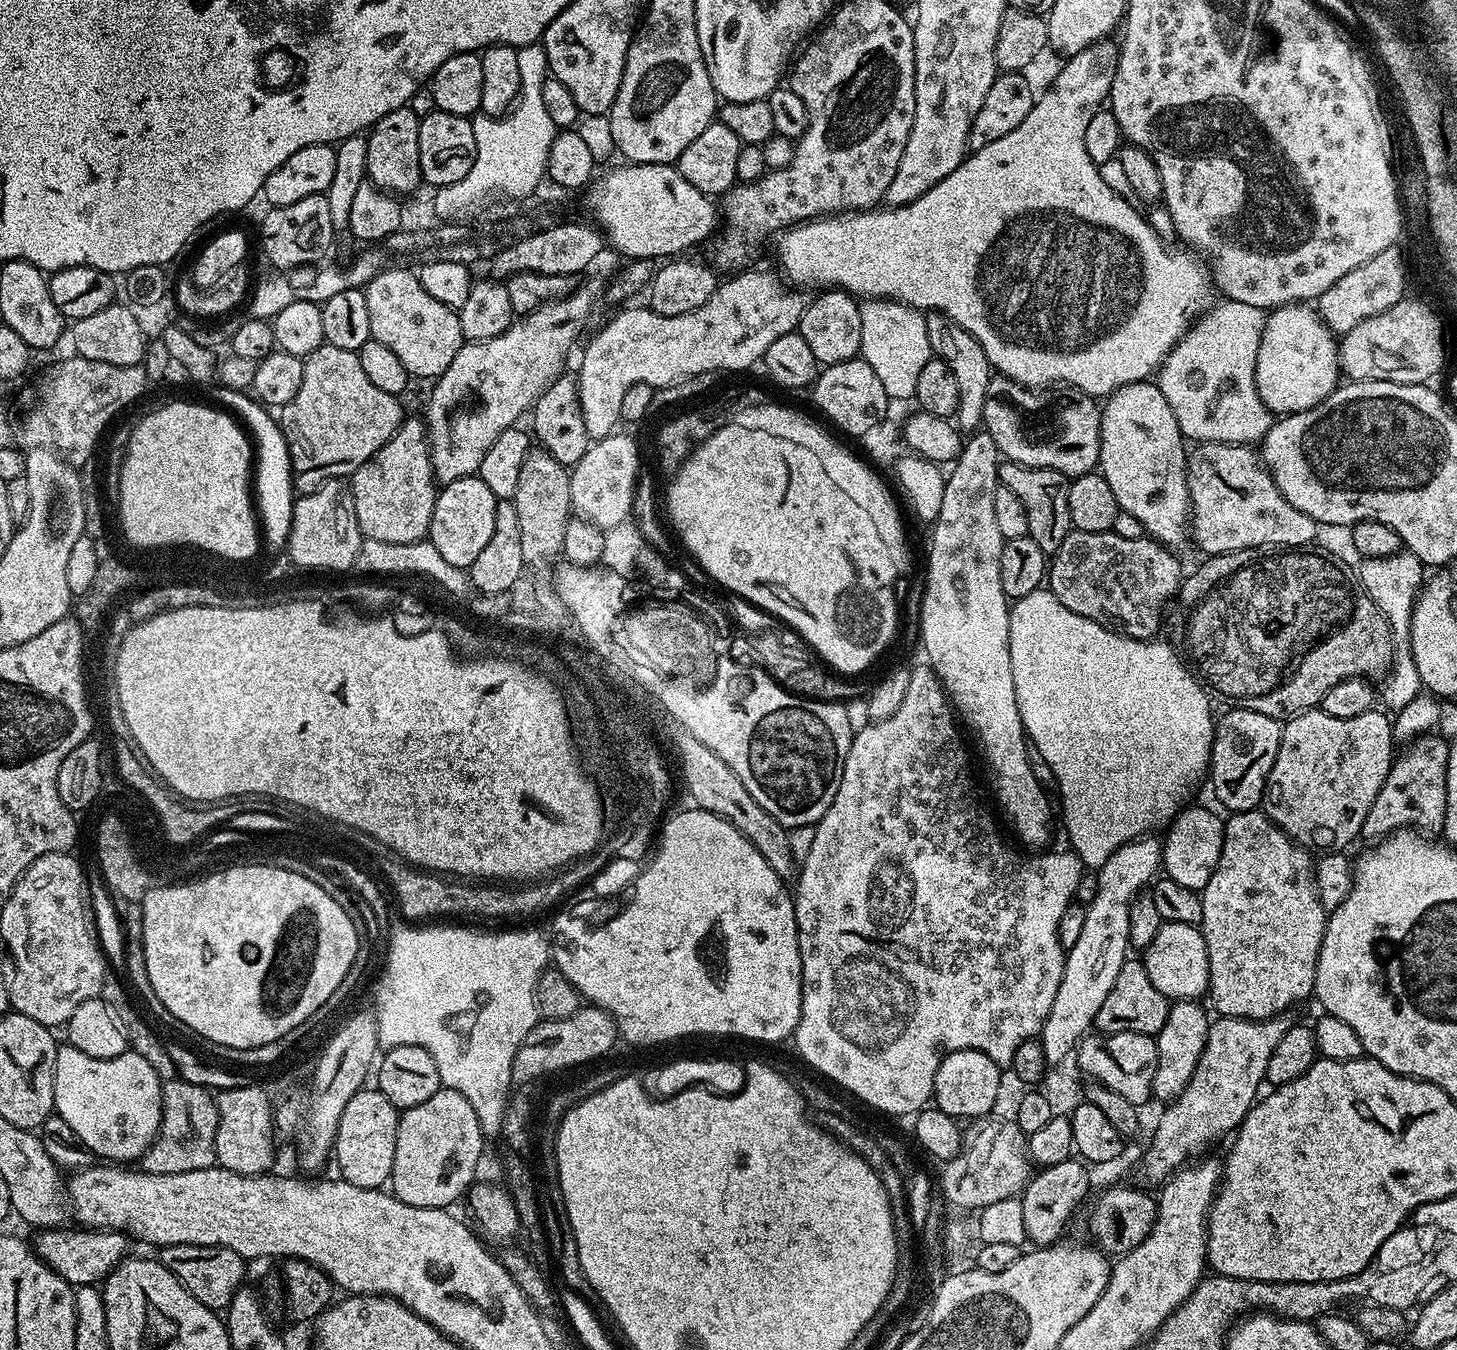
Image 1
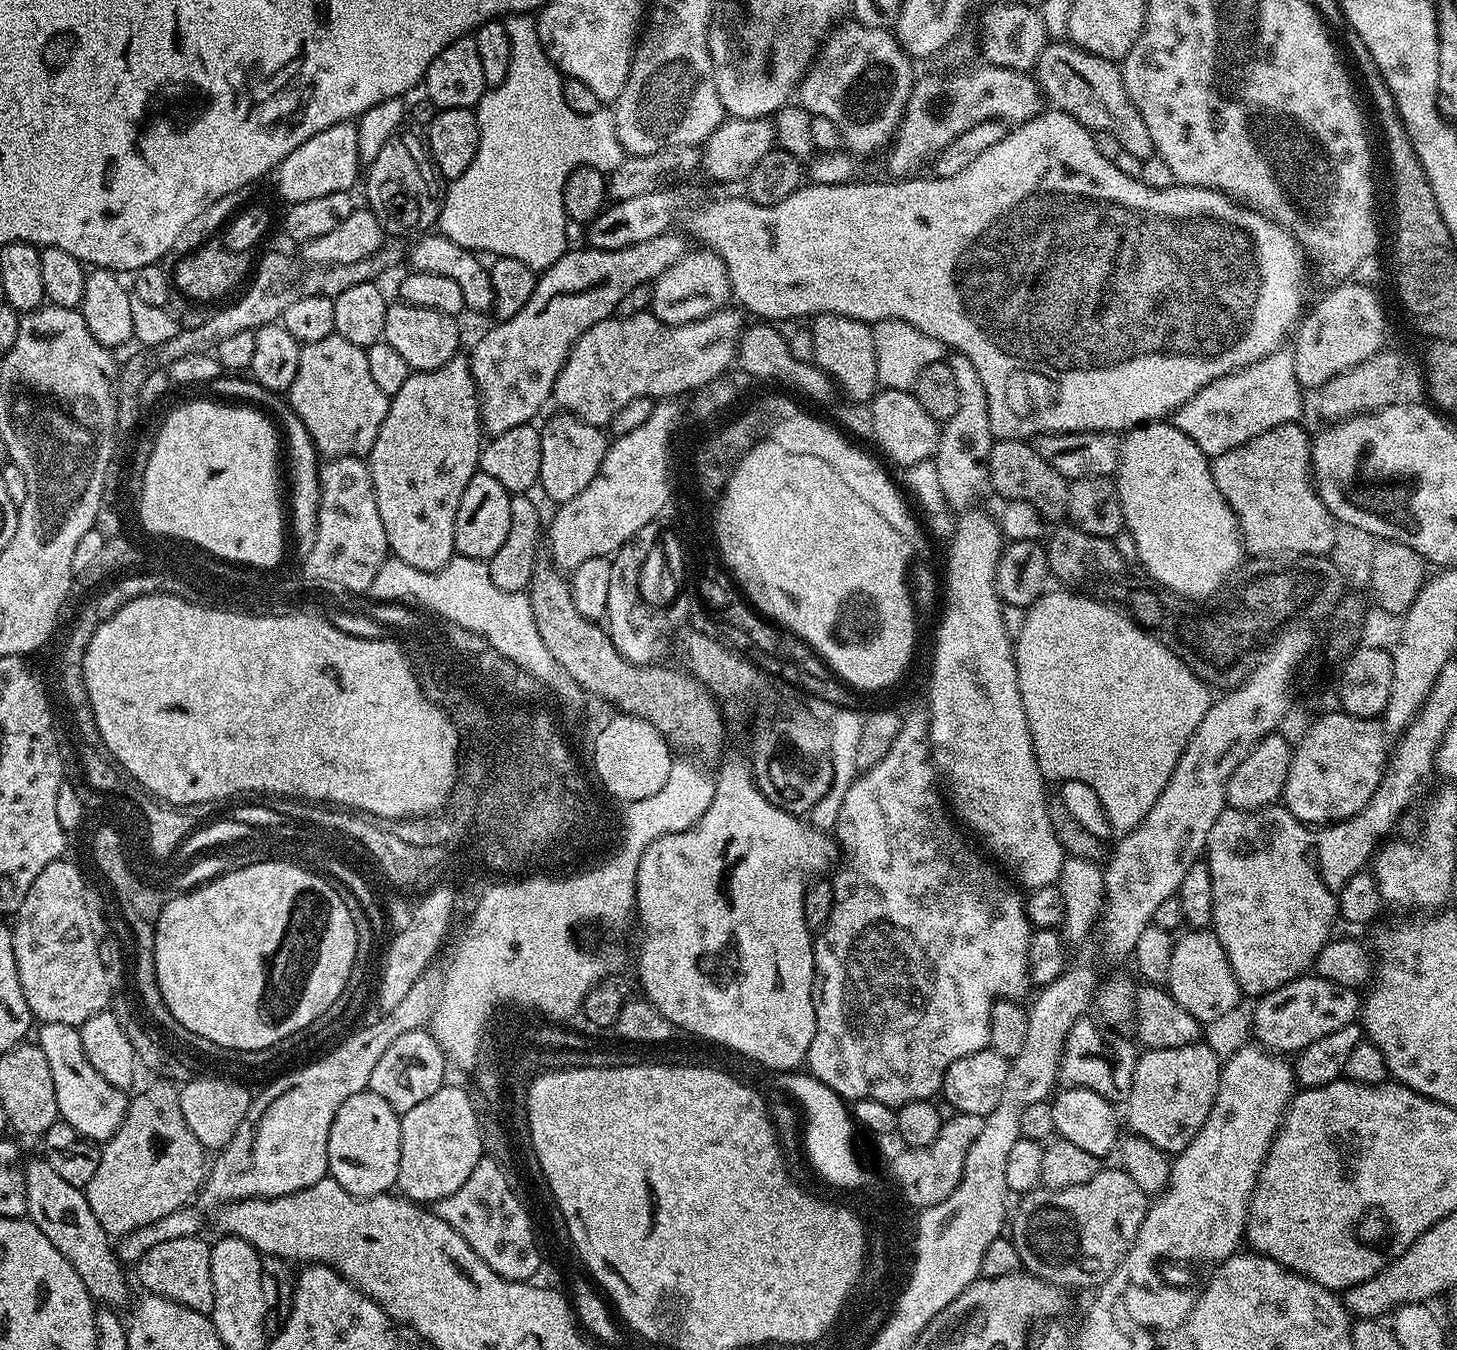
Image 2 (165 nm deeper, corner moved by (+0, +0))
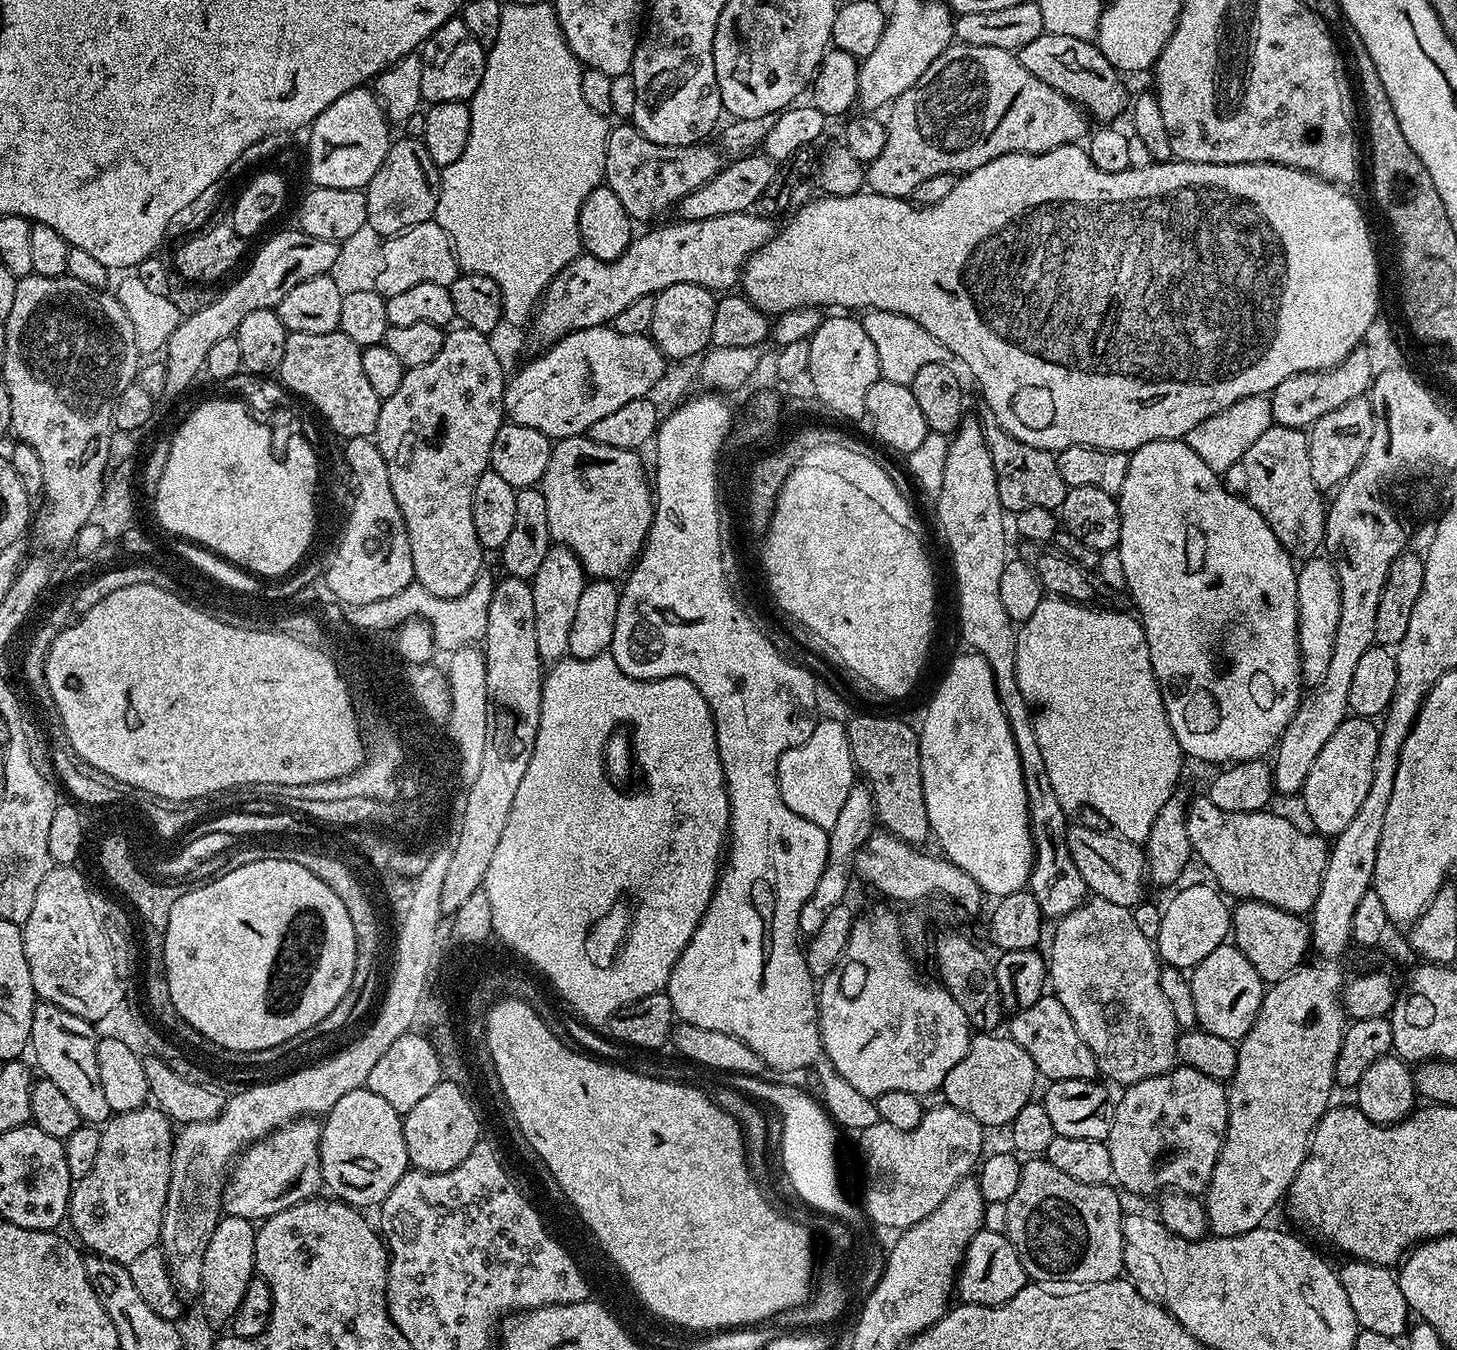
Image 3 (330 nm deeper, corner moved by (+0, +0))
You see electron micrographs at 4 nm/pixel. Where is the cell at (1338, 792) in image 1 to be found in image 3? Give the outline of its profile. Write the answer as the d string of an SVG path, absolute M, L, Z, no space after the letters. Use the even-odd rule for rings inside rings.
M1349 715L1340 723L1338 730L1330 734L1330 742L1322 746L1318 758L1314 758L1314 766L1310 766L1310 774L1306 774L1302 797L1304 812L1312 819L1311 827L1319 835L1334 838L1346 830L1354 814L1358 814L1358 806L1362 806L1366 793L1370 791L1379 741L1380 729L1371 719Z

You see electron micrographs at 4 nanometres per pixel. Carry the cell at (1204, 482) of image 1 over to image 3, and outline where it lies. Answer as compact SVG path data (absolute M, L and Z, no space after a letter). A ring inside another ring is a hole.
M1273 423L1230 470L1222 473L1222 479L1229 492L1242 497L1266 518L1289 556L1311 558L1325 547L1326 500L1320 497L1322 490L1310 474L1310 442L1305 429Z

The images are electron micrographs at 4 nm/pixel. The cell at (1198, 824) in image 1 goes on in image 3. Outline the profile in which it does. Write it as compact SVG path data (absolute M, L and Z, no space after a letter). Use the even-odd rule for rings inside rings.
M1211 883L1208 884L1190 884L1178 891L1168 904L1165 903L1156 941L1157 955L1165 965L1191 970L1229 939L1232 929L1231 907L1226 904L1223 893Z

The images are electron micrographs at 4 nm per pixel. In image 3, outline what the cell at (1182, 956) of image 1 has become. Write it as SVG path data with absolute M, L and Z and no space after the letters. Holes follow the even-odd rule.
M1225 942L1191 969L1190 979L1197 1025L1203 1031L1218 1034L1218 1038L1233 1042L1243 1040L1258 1018L1266 991L1264 979L1250 966L1246 954L1237 950L1235 943Z

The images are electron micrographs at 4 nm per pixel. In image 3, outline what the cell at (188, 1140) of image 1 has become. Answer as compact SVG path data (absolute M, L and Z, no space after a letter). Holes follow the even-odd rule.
M155 1106L121 1112L103 1125L98 1142L98 1159L86 1178L73 1183L72 1197L68 1199L67 1219L70 1224L72 1220L72 1228L77 1236L75 1239L85 1249L88 1247L91 1255L128 1265L138 1258L138 1254L159 1245L166 1196L170 1190L173 1145L173 1121Z

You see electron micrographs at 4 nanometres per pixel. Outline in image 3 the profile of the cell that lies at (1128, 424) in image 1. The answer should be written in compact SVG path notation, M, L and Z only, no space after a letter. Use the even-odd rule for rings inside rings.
M1183 439L1179 440L1155 440L1154 442L1146 442L1135 452L1131 453L1128 458L1128 469L1126 470L1126 482L1122 482L1122 490L1118 493L1118 503L1120 506L1120 521L1122 522L1122 530L1120 531L1120 557L1122 558L1122 574L1124 575L1123 587L1128 588L1128 592L1132 595L1132 600L1136 603L1135 611L1138 613L1140 625L1144 628L1144 637L1146 638L1146 646L1150 650L1150 666L1152 673L1156 679L1156 685L1160 688L1162 694L1162 702L1166 710L1166 718L1170 722L1170 730L1174 732L1174 738L1178 738L1178 746L1181 753L1185 757L1193 756L1196 760L1205 760L1208 764L1216 764L1215 766L1231 766L1233 764L1241 764L1247 760L1258 760L1267 757L1269 753L1275 749L1280 742L1280 736L1284 733L1284 728L1292 721L1294 714L1298 710L1302 699L1302 691L1300 692L1300 684L1305 683L1302 671L1302 661L1300 658L1300 623L1298 622L1298 582L1296 581L1297 565L1294 563L1293 557L1288 555L1282 545L1278 542L1278 538L1274 534L1274 530L1266 522L1266 518L1262 518L1262 514L1258 514L1258 510L1254 510L1254 506L1250 506L1240 496L1235 496L1229 492L1223 479L1214 471L1210 470L1210 466L1206 466L1206 462L1202 462L1202 458L1198 458L1198 454L1194 454L1194 450L1190 450L1190 446Z

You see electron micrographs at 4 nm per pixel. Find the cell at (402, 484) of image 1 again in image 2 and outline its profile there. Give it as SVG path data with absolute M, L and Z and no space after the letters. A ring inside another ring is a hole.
M467 355L452 356L450 362L438 366L438 370L413 371L402 390L390 397L388 413L366 463L374 486L374 498L378 502L378 514L382 518L382 530L386 530L389 553L406 562L406 566L436 572L452 561L456 552L454 522L458 502L462 502L462 490L466 490L470 478L478 471L482 447L480 436L480 397L476 395L472 365Z

